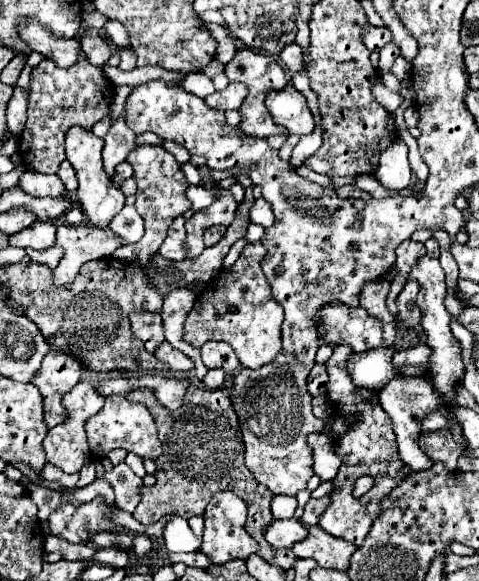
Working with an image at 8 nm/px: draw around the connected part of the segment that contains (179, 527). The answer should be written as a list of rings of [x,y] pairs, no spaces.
[[[167,515],[169,523],[165,523],[163,543],[167,551],[199,551],[201,537],[195,537],[189,529],[189,523],[181,515]]]

